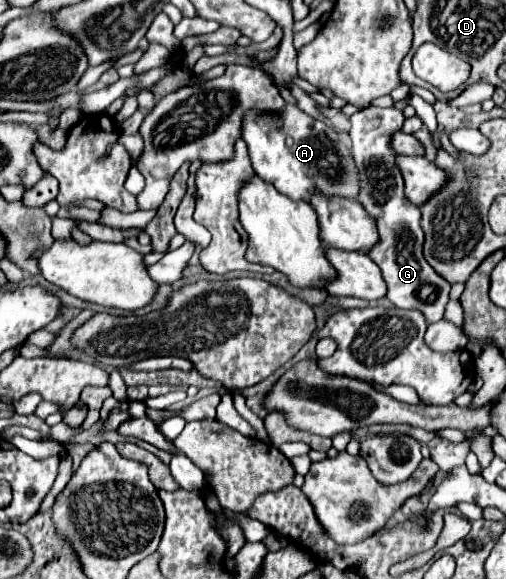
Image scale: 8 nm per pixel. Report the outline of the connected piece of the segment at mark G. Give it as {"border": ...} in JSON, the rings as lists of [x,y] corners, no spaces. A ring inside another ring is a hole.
{"border":[[[369,107],[351,115],[351,151],[359,171],[363,173],[363,193],[359,193],[359,203],[365,205],[367,213],[377,219],[379,235],[383,237],[383,241],[379,241],[369,255],[383,269],[383,277],[387,281],[387,299],[399,309],[417,309],[423,313],[427,323],[435,323],[443,319],[451,285],[423,257],[423,231],[419,227],[421,213],[417,205],[407,201],[401,173],[395,169],[395,153],[387,145],[391,133],[399,131],[403,121],[405,115],[397,107]]]}

